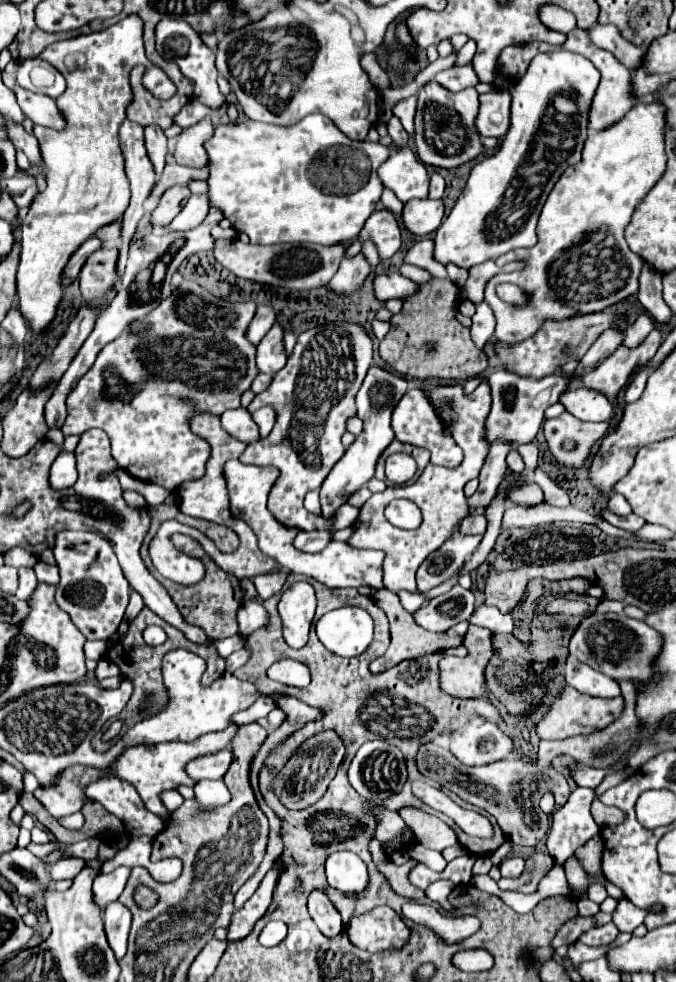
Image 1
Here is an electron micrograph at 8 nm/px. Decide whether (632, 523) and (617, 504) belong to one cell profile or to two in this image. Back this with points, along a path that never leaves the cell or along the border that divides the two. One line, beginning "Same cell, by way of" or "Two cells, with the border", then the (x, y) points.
Two cells, with the border (606, 509), (609, 509), (613, 514), (617, 514), (621, 517), (626, 517), (632, 512)

